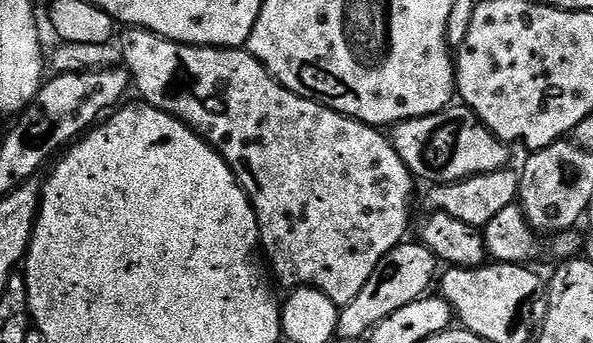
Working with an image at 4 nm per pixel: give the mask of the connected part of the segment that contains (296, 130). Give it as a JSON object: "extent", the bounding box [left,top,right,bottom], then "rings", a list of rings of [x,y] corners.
{"extent":[119,28,415,307],"rings":[[[126,28],[119,37],[119,48],[123,58],[124,68],[129,70],[132,80],[135,82],[135,89],[141,92],[140,100],[146,105],[155,107],[164,113],[170,113],[177,117],[183,124],[193,128],[201,138],[220,153],[221,157],[231,167],[231,171],[237,177],[237,182],[243,187],[243,191],[249,196],[253,210],[257,213],[257,222],[261,227],[261,248],[264,260],[271,270],[272,276],[278,282],[286,285],[286,290],[292,291],[302,287],[317,289],[327,299],[331,299],[339,307],[351,303],[363,287],[367,287],[367,279],[379,267],[379,263],[392,251],[396,245],[406,240],[405,232],[409,229],[409,208],[413,205],[413,184],[415,178],[409,169],[399,159],[392,140],[385,137],[380,128],[372,125],[364,125],[354,117],[344,117],[318,101],[312,101],[301,97],[298,93],[292,93],[285,85],[281,85],[272,75],[265,70],[265,65],[259,63],[249,53],[248,48],[219,49],[216,47],[202,47],[200,45],[178,45],[176,41],[160,37],[149,29]]]}

